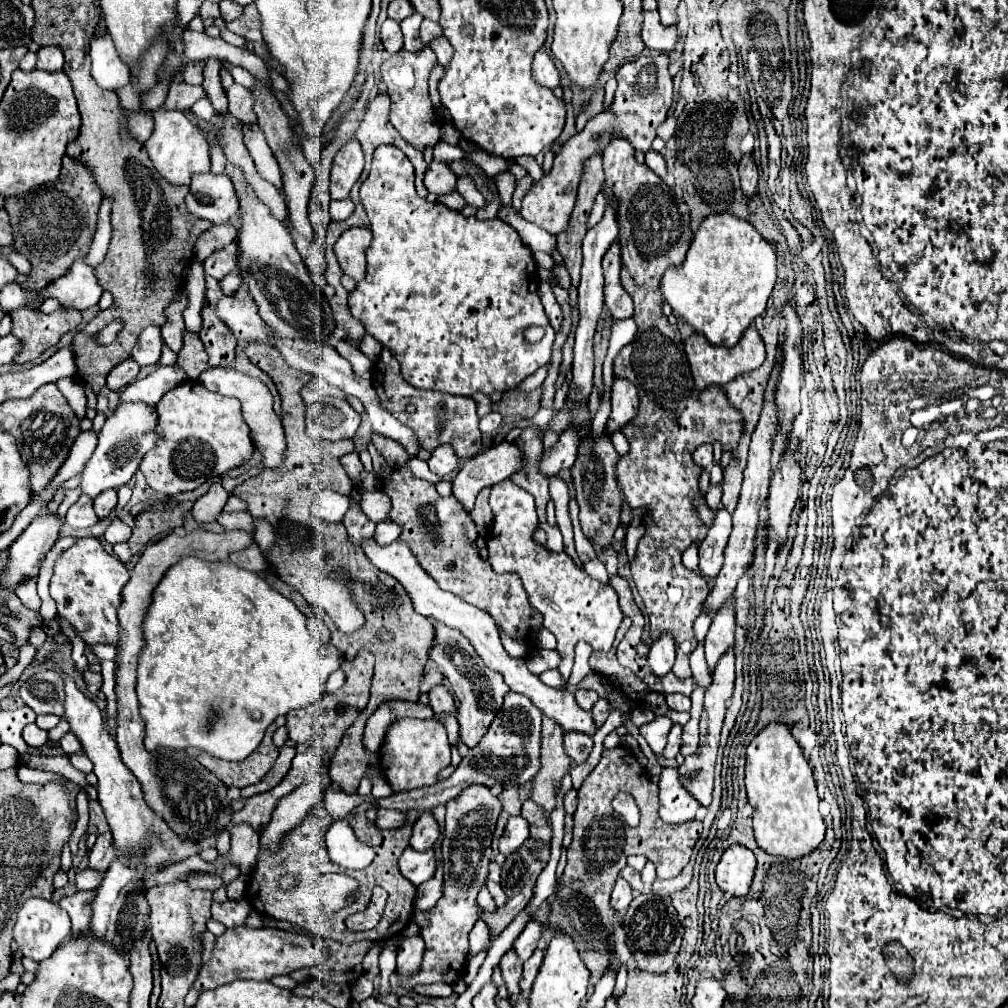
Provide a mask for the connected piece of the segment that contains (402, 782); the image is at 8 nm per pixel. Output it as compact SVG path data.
M396 719L388 725L380 747L380 771L394 793L422 789L438 783L438 773L450 765L450 743L446 729L436 719Z

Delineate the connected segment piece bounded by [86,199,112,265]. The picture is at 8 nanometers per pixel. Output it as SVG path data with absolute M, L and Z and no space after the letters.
M104 199L102 207L100 207L100 213L98 213L98 231L94 235L92 247L90 247L88 257L86 257L86 261L90 265L100 265L104 255L106 255L106 251L108 251L108 243L110 243L110 237L112 237L110 209L112 209L112 199Z

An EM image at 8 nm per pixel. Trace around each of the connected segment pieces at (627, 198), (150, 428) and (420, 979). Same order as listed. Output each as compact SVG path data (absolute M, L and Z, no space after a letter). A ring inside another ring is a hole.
M612 141L602 159L606 175L602 191L614 199L616 221L620 227L620 279L634 301L632 319L638 323L634 341L624 345L614 359L614 377L630 379L640 397L636 419L622 427L622 433L630 443L630 451L620 457L616 469L631 509L646 507L642 517L646 533L638 543L638 555L630 569L650 617L650 639L656 641L664 633L674 637L678 657L678 671L674 671L674 675L678 679L688 679L692 677L688 655L696 645L692 625L700 615L702 603L710 589L700 573L684 567L682 553L692 543L702 543L716 515L700 495L698 479L702 475L702 467L692 461L692 451L702 443L712 444L714 441L720 441L724 451L734 451L742 433L743 419L738 409L726 401L720 386L694 391L680 335L662 315L662 297L658 291L660 273L664 273L670 265L682 263L686 251L690 249L690 207L678 199L674 189L668 187L654 171L636 163L634 149L628 141ZM648 429L656 429L656 433L648 437Z
M132 403L132 405L118 405L118 409L106 419L102 431L98 433L98 447L92 453L90 461L80 471L80 489L82 495L90 499L98 497L106 489L120 489L126 485L134 471L138 469L140 459L154 447L156 443L156 409L146 409L146 405Z
M470 785L454 801L446 805L442 863L444 863L444 895L434 909L422 913L414 911L414 921L420 925L426 951L420 973L408 981L400 981L404 989L412 989L418 983L456 983L464 973L464 955L468 951L468 933L480 919L476 909L476 895L488 877L488 863L492 861L492 835L496 821L502 813L502 799L486 785Z

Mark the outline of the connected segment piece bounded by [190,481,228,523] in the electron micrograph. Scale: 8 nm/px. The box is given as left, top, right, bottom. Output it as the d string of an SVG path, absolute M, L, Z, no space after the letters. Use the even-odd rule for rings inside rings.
M214 481L210 485L210 491L206 495L202 495L194 507L192 507L192 517L198 521L198 523L210 523L214 521L214 517L222 511L224 503L228 499L228 493L224 491L224 487L220 485L220 481Z

